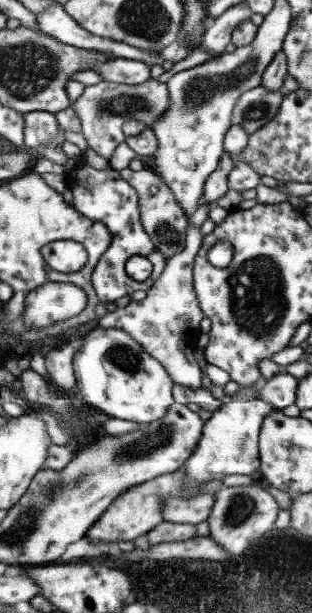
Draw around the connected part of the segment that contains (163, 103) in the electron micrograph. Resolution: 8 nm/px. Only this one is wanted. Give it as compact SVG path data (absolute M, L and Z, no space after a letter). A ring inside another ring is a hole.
M150 79L139 85L125 85L102 80L84 88L81 96L74 102L73 111L80 120L81 132L86 136L89 146L109 161L122 142L125 142L124 126L130 120L140 120L152 127L162 119L170 105L171 92L168 82Z

